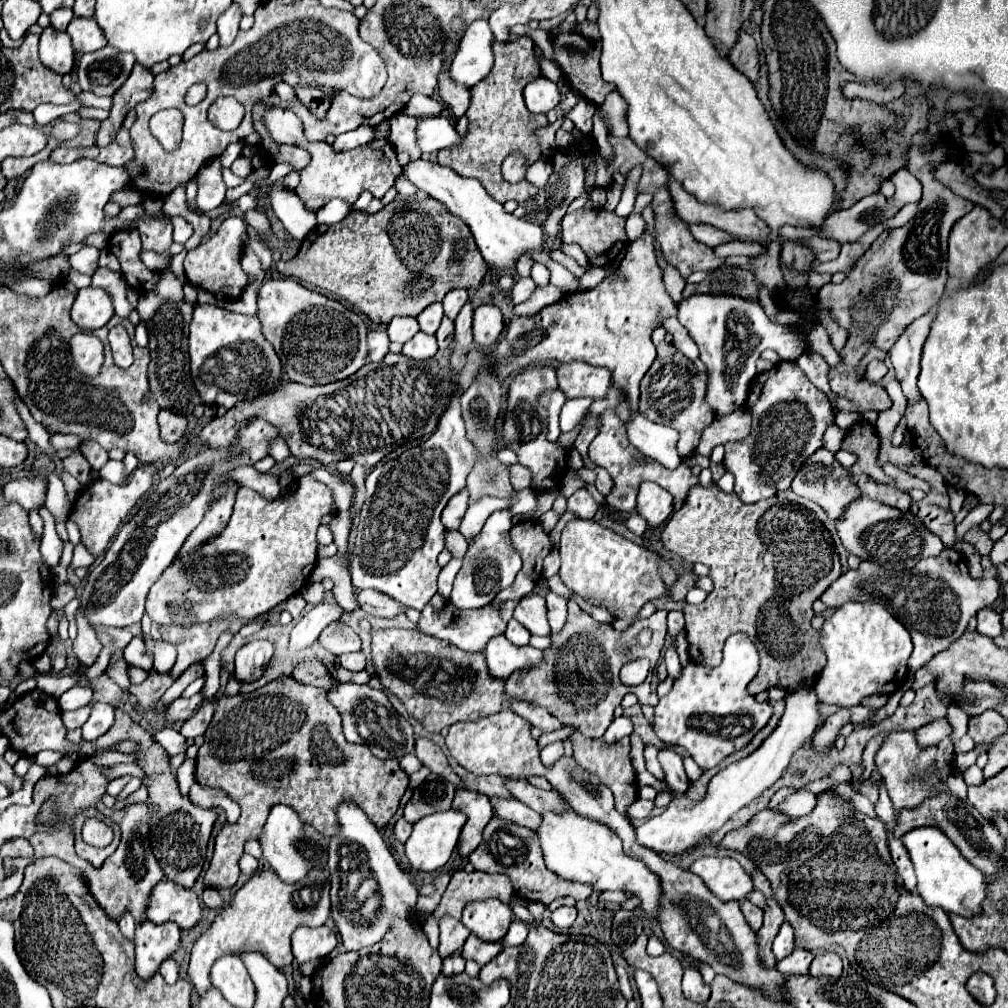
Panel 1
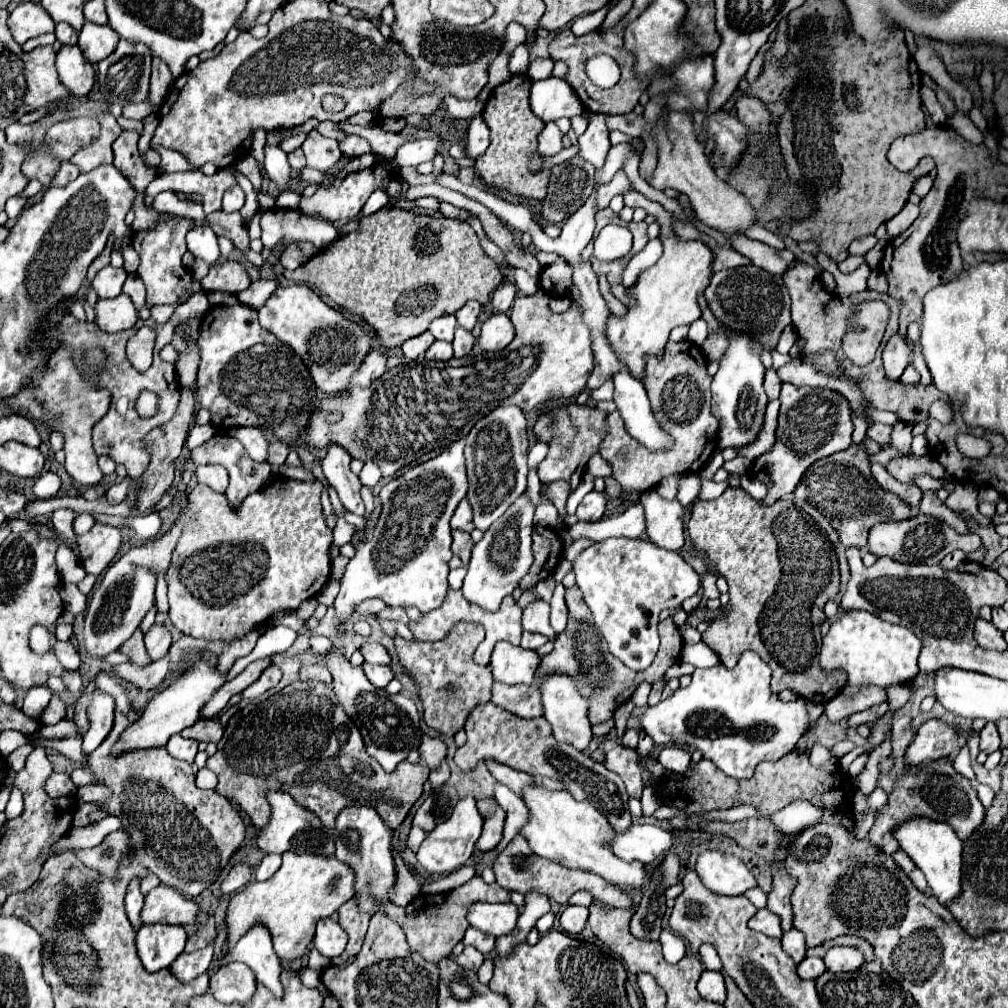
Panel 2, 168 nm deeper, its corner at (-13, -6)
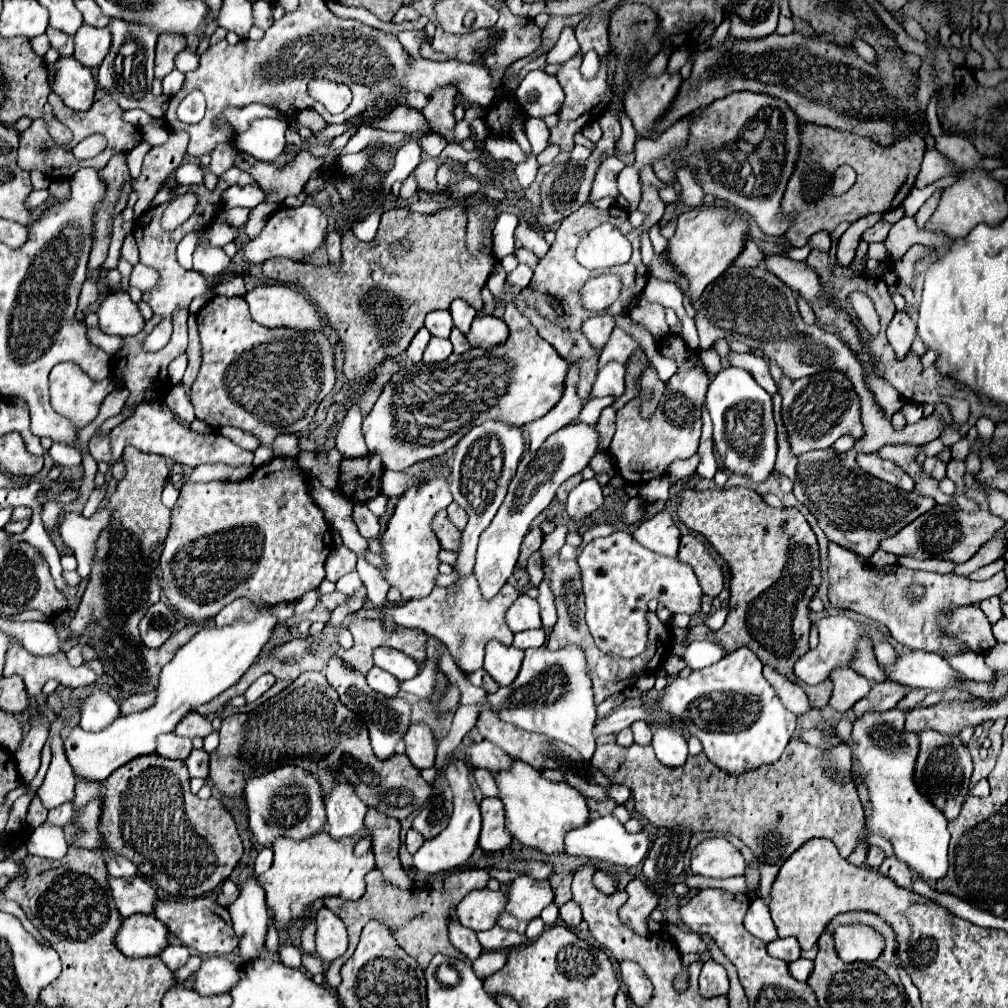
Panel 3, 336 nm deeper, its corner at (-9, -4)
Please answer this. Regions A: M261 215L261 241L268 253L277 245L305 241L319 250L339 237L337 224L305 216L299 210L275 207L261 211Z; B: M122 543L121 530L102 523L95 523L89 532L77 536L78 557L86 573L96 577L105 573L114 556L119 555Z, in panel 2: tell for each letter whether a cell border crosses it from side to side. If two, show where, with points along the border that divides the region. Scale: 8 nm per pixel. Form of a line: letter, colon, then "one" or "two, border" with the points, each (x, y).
A: one
B: one

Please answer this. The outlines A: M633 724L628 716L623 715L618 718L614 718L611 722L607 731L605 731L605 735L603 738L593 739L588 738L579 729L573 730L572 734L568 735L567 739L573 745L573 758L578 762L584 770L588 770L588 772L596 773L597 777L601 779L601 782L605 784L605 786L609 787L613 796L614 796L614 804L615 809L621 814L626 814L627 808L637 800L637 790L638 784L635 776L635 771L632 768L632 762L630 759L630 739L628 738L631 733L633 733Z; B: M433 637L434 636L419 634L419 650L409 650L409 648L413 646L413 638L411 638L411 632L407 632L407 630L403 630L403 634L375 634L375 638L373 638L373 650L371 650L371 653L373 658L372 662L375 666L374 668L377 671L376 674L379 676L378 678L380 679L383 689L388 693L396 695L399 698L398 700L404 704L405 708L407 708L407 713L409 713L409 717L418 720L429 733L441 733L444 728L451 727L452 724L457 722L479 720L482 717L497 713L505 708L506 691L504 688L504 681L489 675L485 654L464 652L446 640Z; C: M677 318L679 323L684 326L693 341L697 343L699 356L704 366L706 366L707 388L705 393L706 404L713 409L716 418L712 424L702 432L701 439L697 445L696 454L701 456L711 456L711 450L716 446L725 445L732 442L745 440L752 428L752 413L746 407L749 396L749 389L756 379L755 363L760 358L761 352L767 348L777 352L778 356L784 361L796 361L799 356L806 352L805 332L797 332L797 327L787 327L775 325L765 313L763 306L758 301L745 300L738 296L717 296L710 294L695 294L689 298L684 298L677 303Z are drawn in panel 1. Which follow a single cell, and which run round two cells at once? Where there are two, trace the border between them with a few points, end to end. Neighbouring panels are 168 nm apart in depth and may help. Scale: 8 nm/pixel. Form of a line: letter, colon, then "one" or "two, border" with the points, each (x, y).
A: two, border (603, 737), (609, 743), (625, 736), (627, 737)
B: one
C: two, border (745, 407), (739, 407), (728, 415), (716, 417)

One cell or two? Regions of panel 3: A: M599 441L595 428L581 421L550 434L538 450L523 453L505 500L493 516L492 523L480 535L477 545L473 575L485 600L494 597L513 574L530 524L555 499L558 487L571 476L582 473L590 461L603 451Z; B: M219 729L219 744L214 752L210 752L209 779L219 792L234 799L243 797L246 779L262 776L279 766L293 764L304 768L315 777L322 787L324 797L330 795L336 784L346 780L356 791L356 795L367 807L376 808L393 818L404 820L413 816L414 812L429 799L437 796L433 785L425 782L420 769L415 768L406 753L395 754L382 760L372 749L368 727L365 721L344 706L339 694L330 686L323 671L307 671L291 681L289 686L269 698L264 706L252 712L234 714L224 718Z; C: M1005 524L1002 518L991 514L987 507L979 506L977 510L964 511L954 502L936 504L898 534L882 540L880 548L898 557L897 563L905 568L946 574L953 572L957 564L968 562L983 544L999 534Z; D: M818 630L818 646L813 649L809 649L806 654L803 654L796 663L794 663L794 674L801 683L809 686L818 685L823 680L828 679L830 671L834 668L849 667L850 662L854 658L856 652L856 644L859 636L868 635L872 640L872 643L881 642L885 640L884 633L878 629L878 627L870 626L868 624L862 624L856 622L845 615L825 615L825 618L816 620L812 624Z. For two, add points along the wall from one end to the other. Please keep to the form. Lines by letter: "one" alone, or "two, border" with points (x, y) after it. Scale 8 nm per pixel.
A: one
B: one
C: two, border (898, 557), (910, 556), (917, 559), (928, 557), (941, 558), (956, 564)
D: one

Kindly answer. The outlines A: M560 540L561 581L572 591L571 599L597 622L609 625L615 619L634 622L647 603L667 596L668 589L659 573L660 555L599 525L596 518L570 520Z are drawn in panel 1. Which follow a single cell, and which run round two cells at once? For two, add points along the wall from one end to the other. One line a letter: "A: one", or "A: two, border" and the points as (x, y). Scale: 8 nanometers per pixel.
A: two, border (572, 592), (589, 603), (601, 605), (615, 618)

